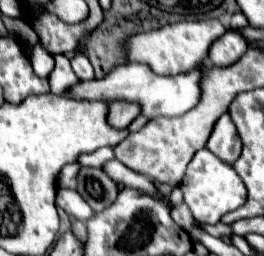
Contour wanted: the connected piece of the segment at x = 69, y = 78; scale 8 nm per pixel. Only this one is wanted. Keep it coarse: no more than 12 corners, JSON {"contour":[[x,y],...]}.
{"contour":[[55,54],[49,76],[51,92],[63,94],[79,78],[63,54]]}

